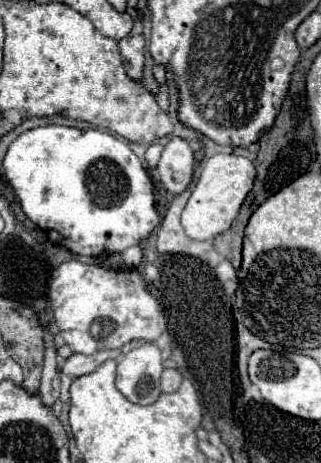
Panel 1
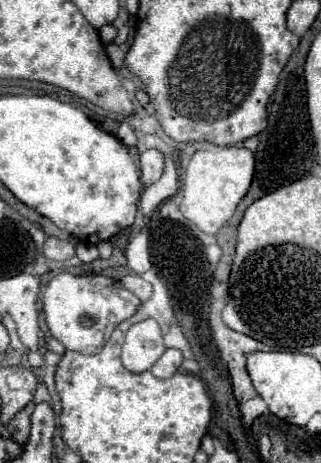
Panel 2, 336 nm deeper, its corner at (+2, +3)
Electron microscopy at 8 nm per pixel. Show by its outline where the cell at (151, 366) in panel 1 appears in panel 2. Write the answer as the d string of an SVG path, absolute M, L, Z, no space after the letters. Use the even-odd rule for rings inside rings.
M146 318L136 322L126 332L126 342L122 346L122 364L130 372L146 372L164 354L164 338L156 320Z

